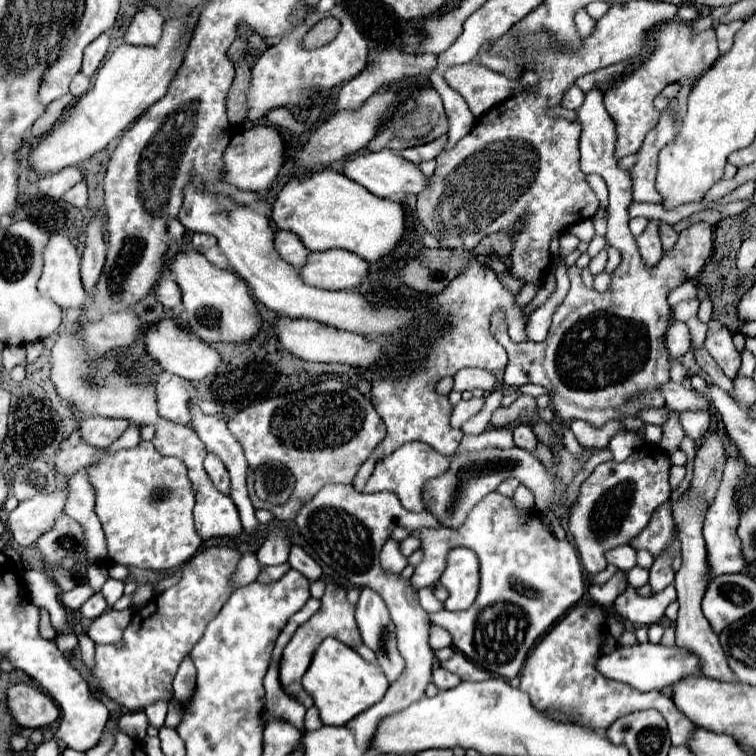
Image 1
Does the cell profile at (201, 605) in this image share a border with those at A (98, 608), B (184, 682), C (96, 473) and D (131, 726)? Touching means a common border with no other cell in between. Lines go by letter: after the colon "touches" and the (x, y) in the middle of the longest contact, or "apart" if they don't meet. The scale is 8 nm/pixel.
A: apart
B: touches (175, 674)
C: touches (191, 557)
D: touches (133, 712)

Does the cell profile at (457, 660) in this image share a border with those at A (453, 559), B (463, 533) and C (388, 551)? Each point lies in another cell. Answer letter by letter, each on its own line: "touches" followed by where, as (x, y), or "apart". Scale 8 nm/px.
A: apart
B: touches (473, 662)
C: apart

